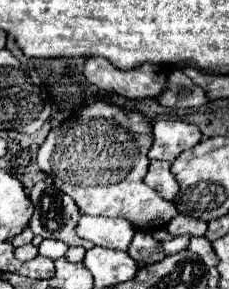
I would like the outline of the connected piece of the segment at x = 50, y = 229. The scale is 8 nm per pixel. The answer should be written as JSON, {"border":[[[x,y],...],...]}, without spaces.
{"border":[[[39,181],[31,189],[29,197],[35,205],[35,213],[29,223],[29,229],[33,231],[33,235],[39,235],[43,239],[63,241],[69,247],[75,247],[75,245],[81,245],[85,249],[93,247],[89,241],[81,239],[75,233],[81,213],[69,195],[65,195],[49,181]]]}

